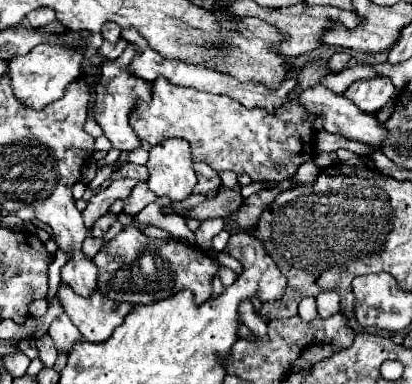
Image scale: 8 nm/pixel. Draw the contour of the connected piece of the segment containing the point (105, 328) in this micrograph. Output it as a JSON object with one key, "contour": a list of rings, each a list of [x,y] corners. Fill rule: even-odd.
{"contour":[[[61,283],[57,291],[65,313],[71,317],[75,327],[81,331],[85,341],[101,343],[111,337],[115,327],[123,323],[123,319],[131,313],[131,303],[109,301],[99,291],[91,297],[83,299],[71,291],[69,285]]]}

